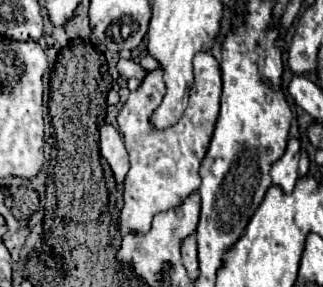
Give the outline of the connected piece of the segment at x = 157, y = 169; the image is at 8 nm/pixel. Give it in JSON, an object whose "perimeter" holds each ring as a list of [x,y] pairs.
{"perimeter":[[[211,52],[197,54],[193,64],[195,64],[195,82],[191,88],[189,104],[175,126],[167,130],[155,130],[149,122],[151,112],[161,104],[165,96],[165,84],[159,68],[149,72],[143,78],[141,86],[129,94],[125,106],[117,116],[119,130],[123,134],[125,148],[131,160],[131,168],[125,176],[125,194],[123,194],[125,202],[121,208],[119,224],[121,228],[133,234],[147,234],[155,214],[177,208],[191,192],[195,192],[201,186],[199,166],[201,160],[205,158],[219,116],[221,70]]]}

